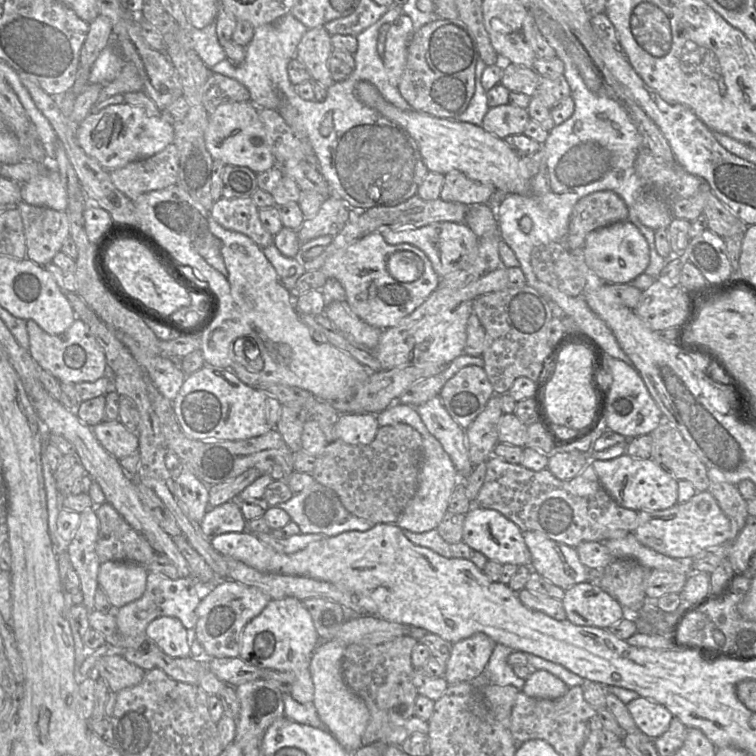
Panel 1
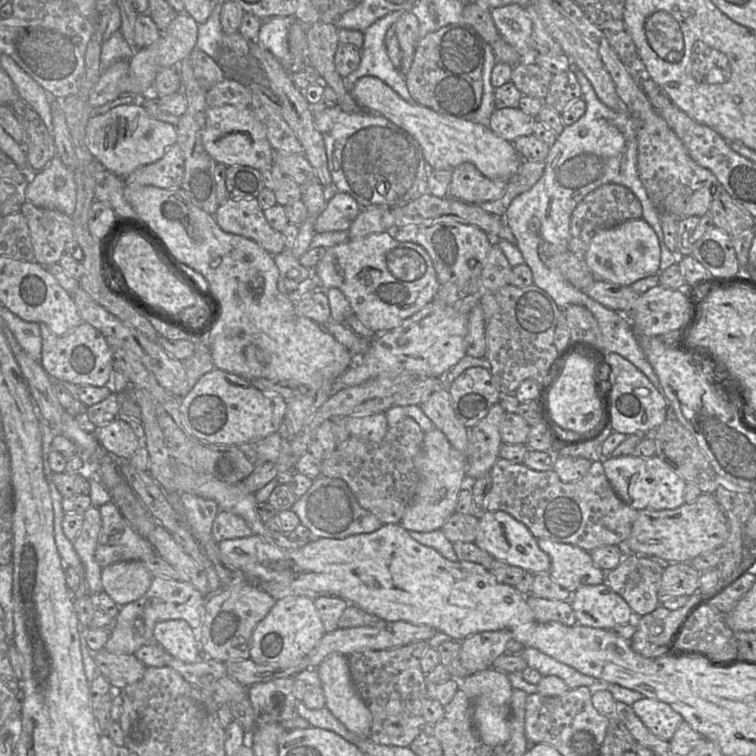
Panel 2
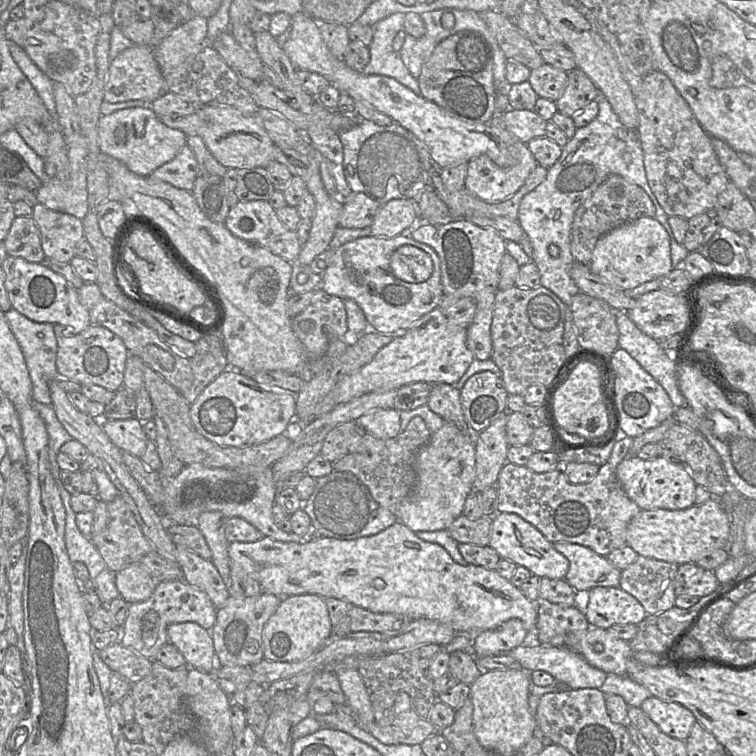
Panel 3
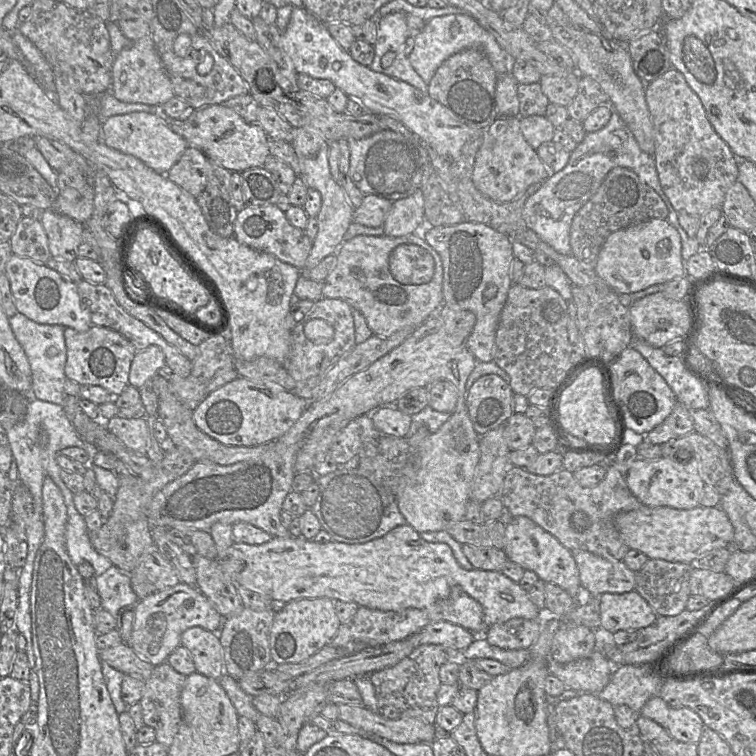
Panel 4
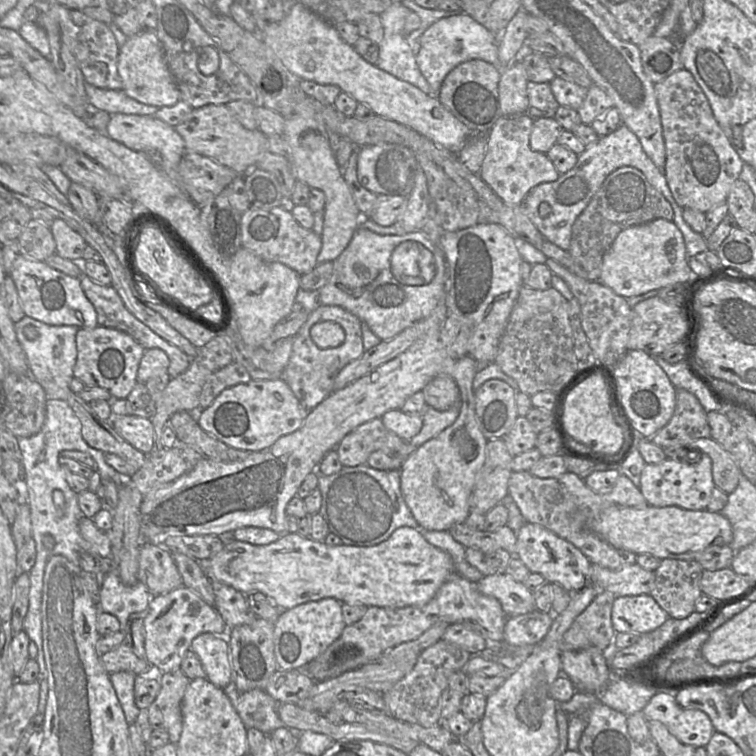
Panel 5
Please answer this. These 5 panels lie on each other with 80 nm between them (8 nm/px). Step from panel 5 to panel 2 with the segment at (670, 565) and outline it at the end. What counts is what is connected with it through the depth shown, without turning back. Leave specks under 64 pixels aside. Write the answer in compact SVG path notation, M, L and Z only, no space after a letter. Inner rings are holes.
M626 551L621 563L615 569L606 572L604 584L627 602L635 616L644 616L659 606L658 590L664 567L665 564L661 561Z

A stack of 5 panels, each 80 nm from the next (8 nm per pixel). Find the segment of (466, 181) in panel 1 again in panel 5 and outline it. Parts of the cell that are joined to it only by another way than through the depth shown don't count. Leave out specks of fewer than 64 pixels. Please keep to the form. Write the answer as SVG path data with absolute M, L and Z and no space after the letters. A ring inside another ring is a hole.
M528 115L502 116L487 132L488 148L478 173L480 178L507 205L524 202L528 193L537 185L553 182L560 176L546 154L530 147L530 134L535 119Z

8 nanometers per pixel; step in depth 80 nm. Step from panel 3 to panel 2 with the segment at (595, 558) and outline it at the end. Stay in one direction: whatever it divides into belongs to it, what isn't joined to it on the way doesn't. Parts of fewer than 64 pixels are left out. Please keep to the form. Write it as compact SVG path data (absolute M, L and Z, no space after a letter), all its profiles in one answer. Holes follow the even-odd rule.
M539 538L537 542L550 557L548 575L563 589L574 593L581 586L604 583L606 573L594 565L589 552L545 538Z

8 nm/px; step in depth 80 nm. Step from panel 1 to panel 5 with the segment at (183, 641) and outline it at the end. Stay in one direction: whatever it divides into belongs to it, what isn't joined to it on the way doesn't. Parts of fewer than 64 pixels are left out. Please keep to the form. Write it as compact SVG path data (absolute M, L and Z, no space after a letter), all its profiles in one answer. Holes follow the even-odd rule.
M202 633L194 638L190 650L198 655L206 672L207 679L215 686L223 689L232 681L229 645L225 640L217 638L212 633Z

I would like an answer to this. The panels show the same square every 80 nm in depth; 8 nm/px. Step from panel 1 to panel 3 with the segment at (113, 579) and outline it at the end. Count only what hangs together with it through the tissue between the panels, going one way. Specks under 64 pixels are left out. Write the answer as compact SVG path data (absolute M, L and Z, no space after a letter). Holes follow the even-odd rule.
M132 563L116 572L115 584L120 598L129 604L147 600L157 582L142 563Z

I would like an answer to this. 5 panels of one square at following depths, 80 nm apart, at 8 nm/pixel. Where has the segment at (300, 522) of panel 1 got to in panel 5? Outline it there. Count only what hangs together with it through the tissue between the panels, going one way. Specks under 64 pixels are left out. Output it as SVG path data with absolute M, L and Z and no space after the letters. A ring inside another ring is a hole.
M367 464L343 466L337 473L318 475L318 487L322 496L318 514L344 545L374 546L387 540L400 527L420 528L403 498L400 470L378 470Z

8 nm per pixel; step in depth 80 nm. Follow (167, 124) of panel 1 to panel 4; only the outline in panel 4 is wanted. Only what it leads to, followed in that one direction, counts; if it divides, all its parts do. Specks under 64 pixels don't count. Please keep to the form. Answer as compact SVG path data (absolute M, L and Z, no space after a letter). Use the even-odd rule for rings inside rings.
M131 112L102 120L100 140L110 148L135 156L155 172L164 175L188 147L182 136L176 134L164 120L150 112Z

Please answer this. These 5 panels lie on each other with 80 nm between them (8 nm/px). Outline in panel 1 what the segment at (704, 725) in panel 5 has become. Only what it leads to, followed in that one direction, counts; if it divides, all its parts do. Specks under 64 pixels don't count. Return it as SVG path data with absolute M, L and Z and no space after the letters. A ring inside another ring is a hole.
M644 697L626 704L638 730L651 739L667 731L674 716L664 706Z

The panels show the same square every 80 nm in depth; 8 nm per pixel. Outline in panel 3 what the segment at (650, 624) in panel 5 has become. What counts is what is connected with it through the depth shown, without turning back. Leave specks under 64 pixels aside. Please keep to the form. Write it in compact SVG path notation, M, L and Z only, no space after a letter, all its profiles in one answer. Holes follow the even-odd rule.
M595 587L588 595L584 615L591 627L608 630L614 625L638 625L648 616L639 601L619 587Z

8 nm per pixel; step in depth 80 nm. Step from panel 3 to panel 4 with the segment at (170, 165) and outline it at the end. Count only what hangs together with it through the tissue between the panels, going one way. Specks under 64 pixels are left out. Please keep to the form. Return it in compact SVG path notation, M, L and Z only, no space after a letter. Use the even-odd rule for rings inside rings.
M188 146L166 177L197 198L206 187L211 161L199 149Z

